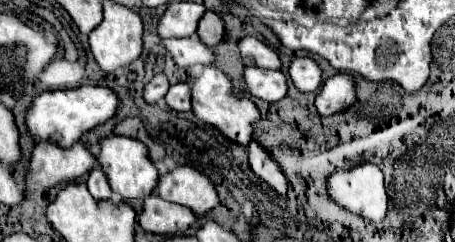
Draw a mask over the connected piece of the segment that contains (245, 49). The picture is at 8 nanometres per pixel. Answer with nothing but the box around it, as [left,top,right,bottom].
[240,36,282,70]

